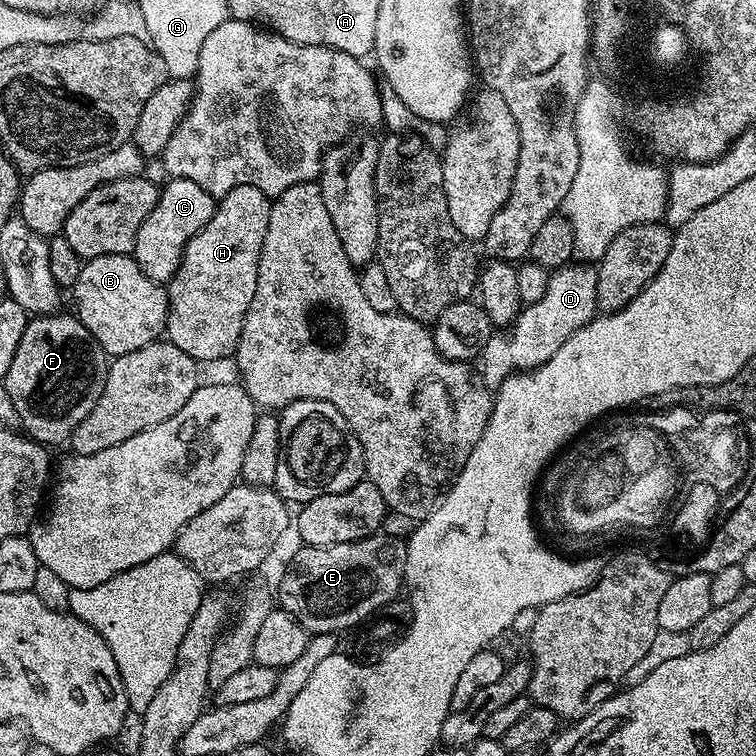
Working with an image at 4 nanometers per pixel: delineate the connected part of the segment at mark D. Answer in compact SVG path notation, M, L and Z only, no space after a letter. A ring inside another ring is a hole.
M572 262L557 268L549 275L546 294L542 294L538 302L527 305L521 311L520 317L514 321L507 334L493 335L492 348L488 348L488 360L496 364L496 372L506 372L508 375L539 368L551 356L558 354L566 338L589 324L597 312L595 267ZM508 334L509 336L504 336Z

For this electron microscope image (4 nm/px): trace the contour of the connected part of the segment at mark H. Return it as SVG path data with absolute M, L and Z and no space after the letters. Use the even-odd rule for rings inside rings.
M234 186L234 190L230 190L226 195L219 197L214 214L210 218L210 222L206 222L206 226L202 226L202 230L198 230L198 234L194 234L194 238L190 238L190 242L186 246L186 250L182 254L182 262L178 266L178 270L174 274L174 278L168 281L166 291L168 294L168 323L166 325L166 340L184 351L194 361L203 362L203 360L224 360L233 355L238 346L238 338L242 334L242 322L246 318L246 314L250 310L250 302L254 298L254 290L258 286L258 262L262 254L262 242L266 242L266 230L270 226L270 210L272 209L272 200L263 192L258 190L258 186Z

